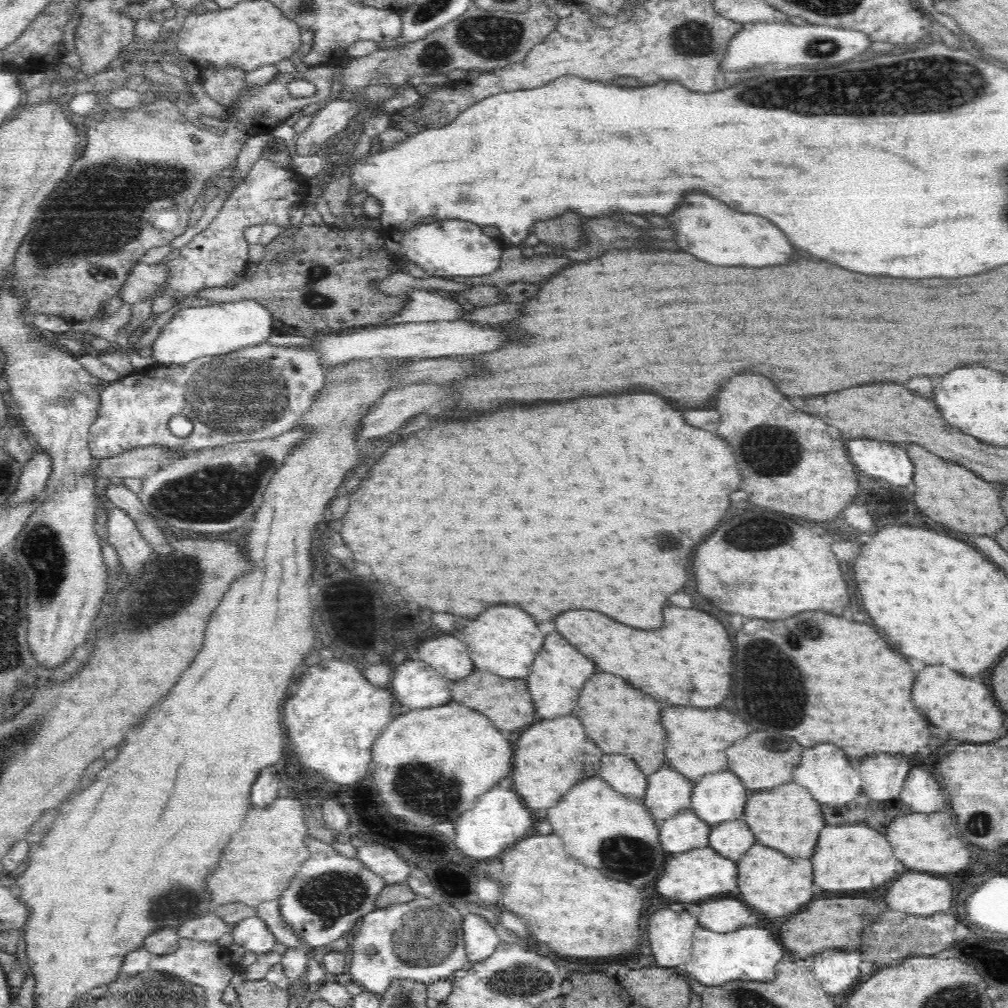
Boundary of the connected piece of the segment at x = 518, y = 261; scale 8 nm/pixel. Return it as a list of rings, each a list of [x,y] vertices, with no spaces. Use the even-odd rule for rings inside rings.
[[[506,246],[502,252],[502,263],[496,272],[491,275],[453,277],[454,282],[465,282],[470,287],[497,286],[506,288],[506,284],[516,282],[545,283],[552,275],[564,267],[572,265],[566,257],[548,257],[534,254],[525,257],[519,246]]]

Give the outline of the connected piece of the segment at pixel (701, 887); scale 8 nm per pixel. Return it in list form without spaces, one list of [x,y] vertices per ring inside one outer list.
[[[710,846],[692,849],[692,852],[684,852],[684,854],[670,854],[666,862],[666,872],[662,872],[658,880],[658,892],[662,892],[666,898],[676,896],[688,902],[706,900],[720,894],[726,896],[730,890],[738,887],[736,870],[736,863],[733,860],[718,854]]]

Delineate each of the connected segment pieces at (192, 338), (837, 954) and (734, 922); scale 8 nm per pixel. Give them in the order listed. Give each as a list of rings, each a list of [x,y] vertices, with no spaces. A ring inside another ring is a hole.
[[[238,300],[238,302],[213,303],[204,307],[189,307],[179,310],[160,329],[152,348],[155,366],[178,366],[202,356],[226,354],[242,348],[265,342],[273,332],[273,320],[268,310],[255,300]]]
[[[829,949],[813,957],[812,970],[816,980],[828,994],[838,994],[852,986],[860,976],[858,966],[862,964],[861,952]]]
[[[720,898],[710,900],[702,904],[696,910],[696,916],[700,916],[698,924],[717,933],[727,933],[736,930],[738,926],[750,926],[752,922],[751,908],[738,902],[736,898]]]

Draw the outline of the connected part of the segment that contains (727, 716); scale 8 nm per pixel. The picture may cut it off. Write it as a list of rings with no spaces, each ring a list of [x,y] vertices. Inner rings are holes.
[[[666,708],[662,712],[662,724],[668,732],[666,736],[666,766],[676,769],[692,781],[702,775],[720,772],[728,768],[724,750],[732,746],[736,740],[748,736],[748,726],[744,720],[736,718],[726,710],[700,710],[700,708]]]

